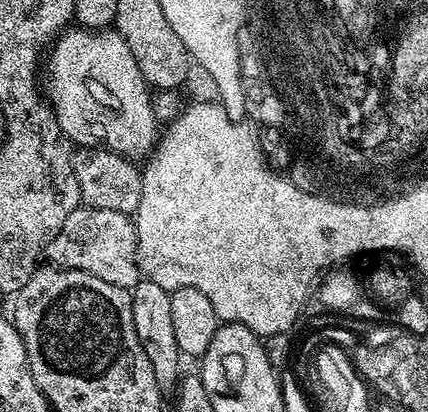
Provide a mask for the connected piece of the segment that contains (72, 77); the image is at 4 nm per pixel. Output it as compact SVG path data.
M68 29L50 48L45 63L45 95L72 144L103 147L132 161L146 160L157 146L150 93L129 45L114 29Z

